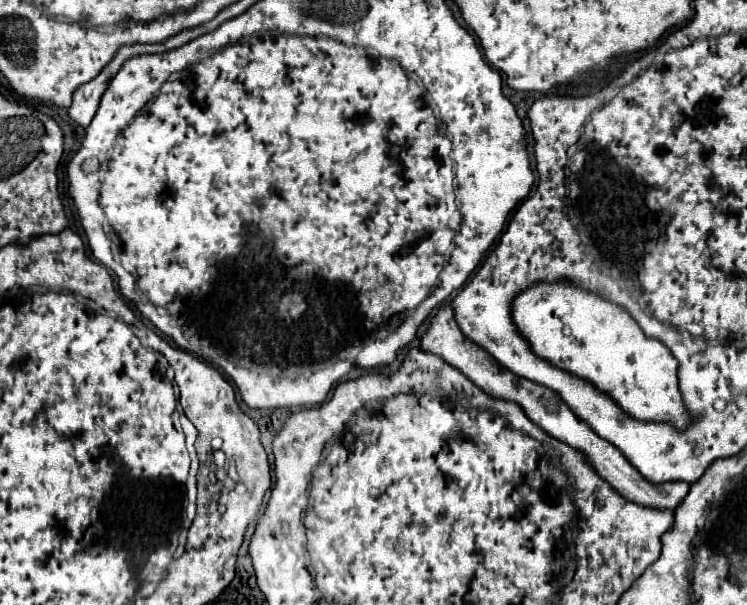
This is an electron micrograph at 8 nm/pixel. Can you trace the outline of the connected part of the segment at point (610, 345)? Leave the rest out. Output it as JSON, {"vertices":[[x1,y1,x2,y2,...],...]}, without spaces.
{"vertices":[[561,280,555,284,549,282,533,284,529,290,521,290,521,294,513,298,511,302,513,324,517,324,517,332,529,342,533,354,539,354,539,358,549,360,557,368,593,384,599,392,615,400,615,404,633,420,667,422,675,430,685,430,691,424,691,414,681,398,679,378,677,378,679,362,675,360,671,350,663,342,645,336,643,330,637,326,637,322,627,314,627,310,601,298,599,294,597,296,591,294,593,292,579,288,569,280]]}

